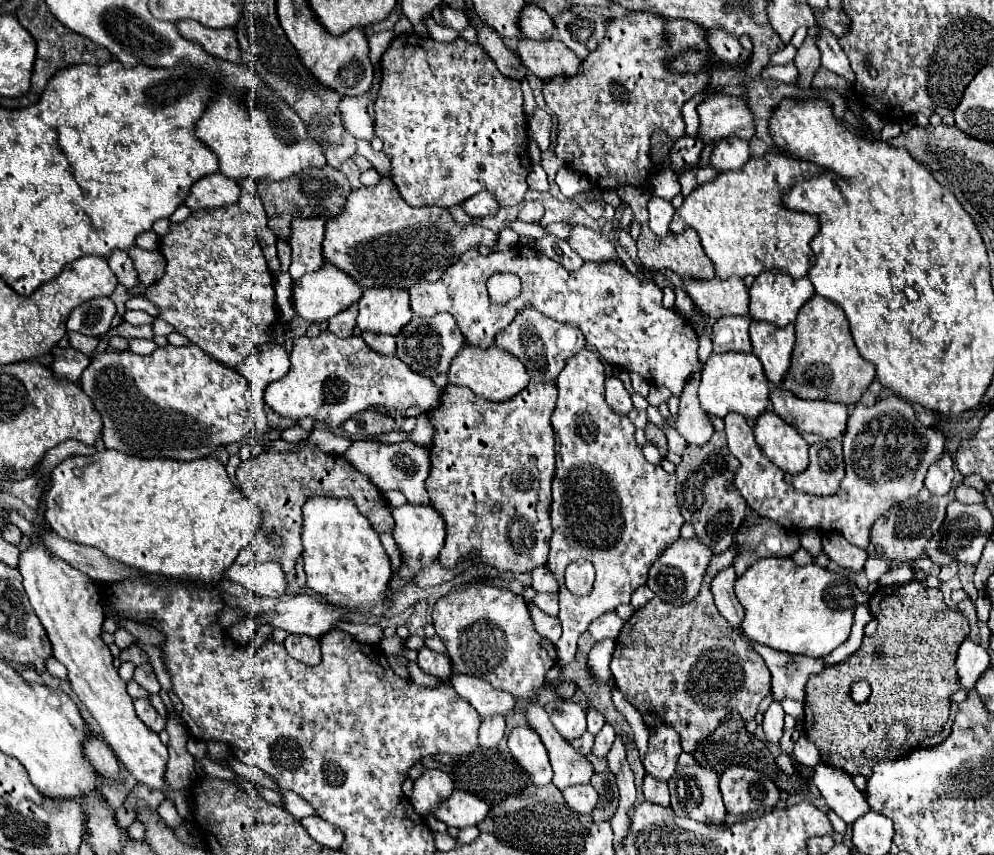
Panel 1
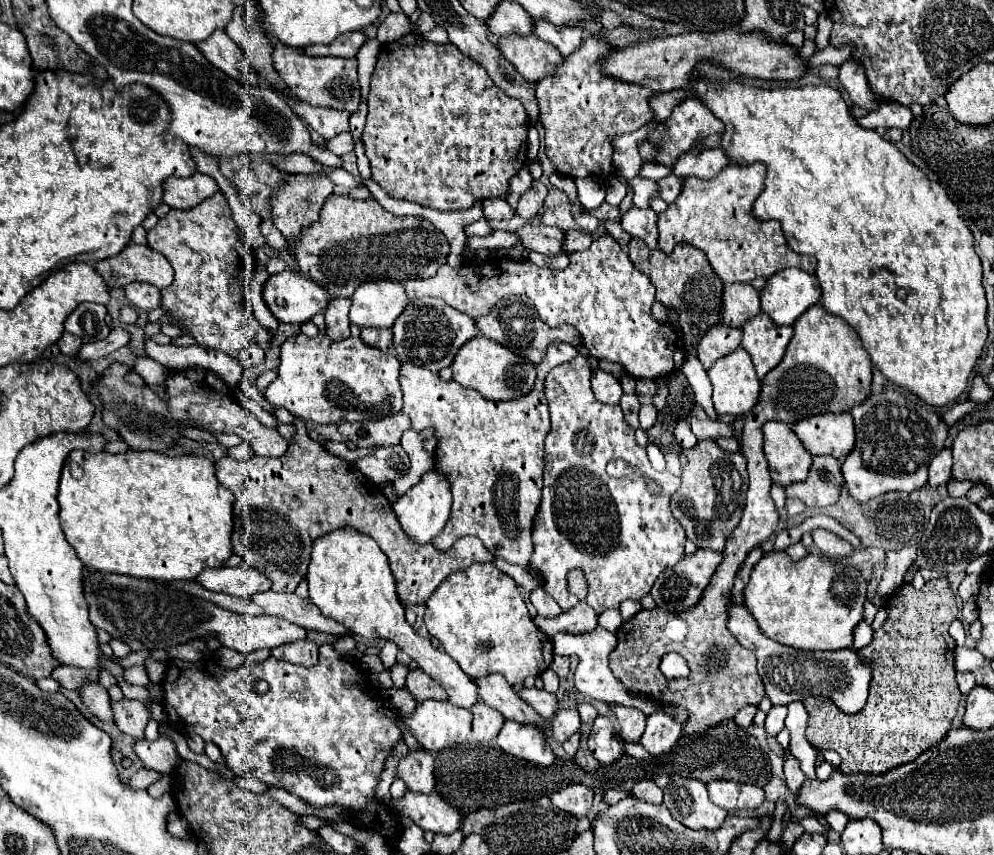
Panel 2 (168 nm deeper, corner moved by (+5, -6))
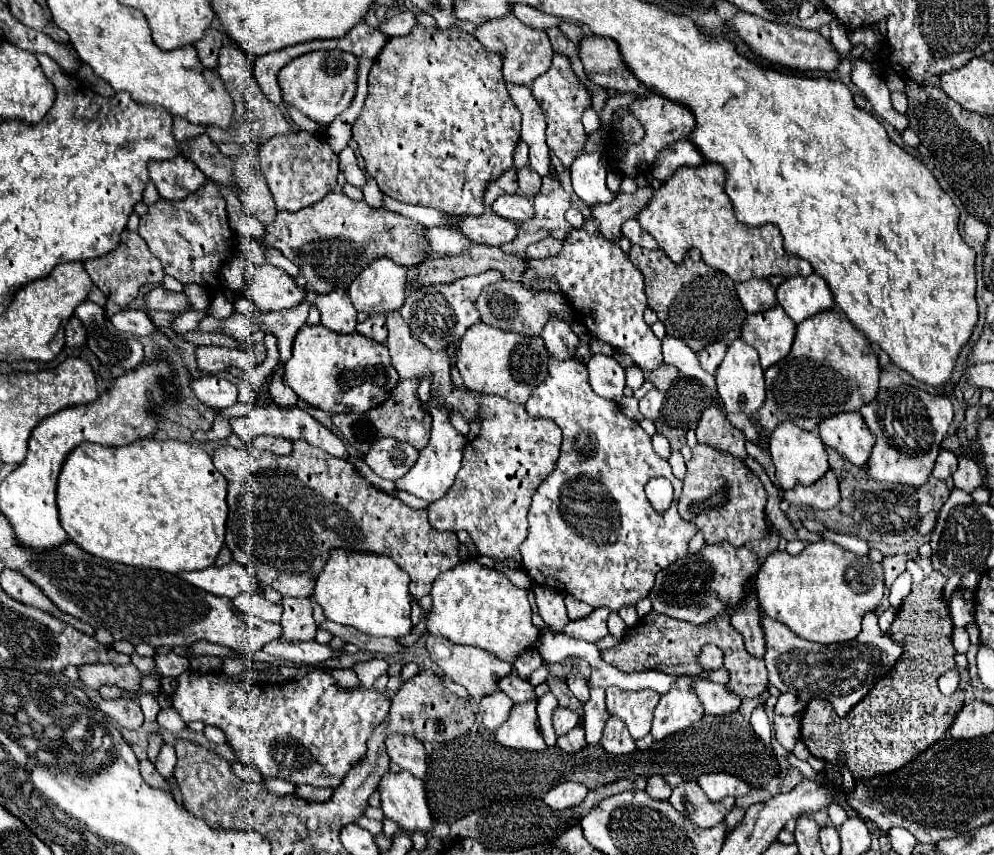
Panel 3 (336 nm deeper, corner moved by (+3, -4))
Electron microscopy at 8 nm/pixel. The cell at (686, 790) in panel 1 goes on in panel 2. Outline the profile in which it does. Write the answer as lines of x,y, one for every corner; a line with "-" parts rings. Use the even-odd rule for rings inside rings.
673,776
663,792
671,816
693,830
717,830
727,818
727,812
709,800
703,782

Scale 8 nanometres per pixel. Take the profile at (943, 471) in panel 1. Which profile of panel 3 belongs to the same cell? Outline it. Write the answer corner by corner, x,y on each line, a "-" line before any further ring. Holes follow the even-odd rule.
941,450
939,452
939,458
937,458
937,464
933,468
933,476
937,480
945,480
949,478
953,472
957,470
957,454
951,452
951,450

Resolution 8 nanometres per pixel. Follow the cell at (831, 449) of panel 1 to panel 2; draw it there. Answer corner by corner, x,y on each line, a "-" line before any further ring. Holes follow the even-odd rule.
813,456
809,478
787,486
787,498
799,498
805,506
831,506
839,500
843,474
833,456

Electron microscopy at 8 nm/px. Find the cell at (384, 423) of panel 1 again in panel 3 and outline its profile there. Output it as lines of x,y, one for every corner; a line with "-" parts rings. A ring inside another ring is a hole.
401,380
397,384
395,392
391,392
391,400
387,400
387,404
381,404
379,408
373,408
365,416
359,416
359,414
333,414
333,424
341,430
345,440
361,454
367,454
371,450
371,444
379,438
385,438
385,436
409,442
417,450
423,450
429,442
431,418
427,414
423,414
423,410
421,410
417,388
419,388
419,380
411,380
411,382

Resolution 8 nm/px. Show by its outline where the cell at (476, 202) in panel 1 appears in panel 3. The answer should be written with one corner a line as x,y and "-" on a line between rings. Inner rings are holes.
521,194
499,196
493,202
491,208
501,218
507,218
507,220
513,220
513,222
525,222
527,218
533,216
533,202
527,196
521,196

